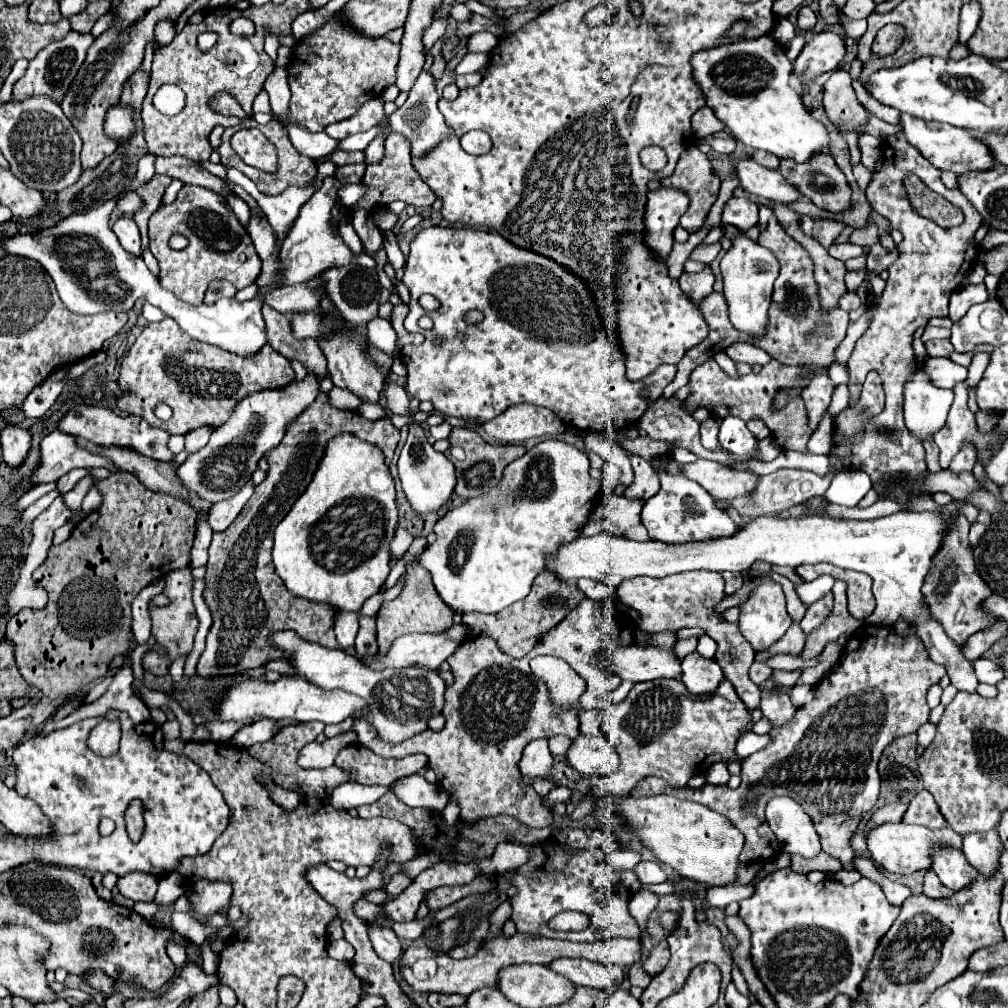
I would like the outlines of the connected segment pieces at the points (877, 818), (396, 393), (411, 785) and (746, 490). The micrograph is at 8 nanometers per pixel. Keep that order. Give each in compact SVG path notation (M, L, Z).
M900 801L898 803L888 803L888 805L880 807L878 811L874 811L866 829L874 827L874 825L880 825L880 823L888 823L888 821L902 821L906 809L908 809L908 803L900 803Z
M390 383L386 387L386 397L388 397L388 409L392 413L398 413L398 415L406 415L410 411L410 397L406 393L406 389Z
M422 775L402 779L394 787L394 793L402 803L410 807L434 809L436 813L440 813L448 803L448 795L438 785L430 785Z
M706 459L682 465L682 471L688 479L702 485L716 501L732 501L738 497L748 497L758 483L758 475L754 473L734 471L730 467Z

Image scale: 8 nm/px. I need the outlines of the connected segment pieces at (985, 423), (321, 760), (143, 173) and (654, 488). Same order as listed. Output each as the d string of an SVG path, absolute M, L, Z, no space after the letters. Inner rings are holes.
M978 411L978 425L982 431L992 431L992 427L1000 421L1002 413L988 413L988 411Z
M346 731L342 735L336 735L332 739L326 739L324 743L308 743L298 757L298 765L302 767L316 767L316 769L324 769L334 765L334 757L338 755L338 749L342 749L342 745L356 745L358 737L354 737L354 731Z
M146 153L146 155L144 155L140 161L138 161L136 179L132 181L132 185L124 187L124 191L134 191L136 187L140 187L140 185L142 185L142 183L146 183L148 179L152 179L152 175L154 175L154 159L156 159L156 155Z
M630 455L630 461L632 461L632 469L634 469L634 483L624 491L626 497L648 499L648 497L656 495L660 489L660 481L658 481L652 465L638 455Z

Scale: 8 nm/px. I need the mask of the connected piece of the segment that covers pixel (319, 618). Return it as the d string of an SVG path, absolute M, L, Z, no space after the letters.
M320 393L316 401L290 425L282 443L266 457L270 465L268 477L256 485L254 495L232 525L212 537L208 571L204 577L204 601L212 611L212 627L206 637L206 651L198 661L200 675L234 675L248 667L260 667L270 659L280 659L282 653L268 643L268 633L280 629L294 629L302 639L320 645L338 645L332 631L334 607L292 595L274 573L270 557L278 521L286 517L294 501L304 493L328 439L338 433L354 433L360 439L378 445L384 451L386 463L392 461L394 449L400 441L400 431L392 425L390 417L368 421L356 411L336 409L328 403L328 393Z

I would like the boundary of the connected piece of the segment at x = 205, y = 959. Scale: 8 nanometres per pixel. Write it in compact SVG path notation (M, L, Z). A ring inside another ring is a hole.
M206 937L201 945L202 968L207 974L215 973L218 964L218 955L208 945L209 937Z

